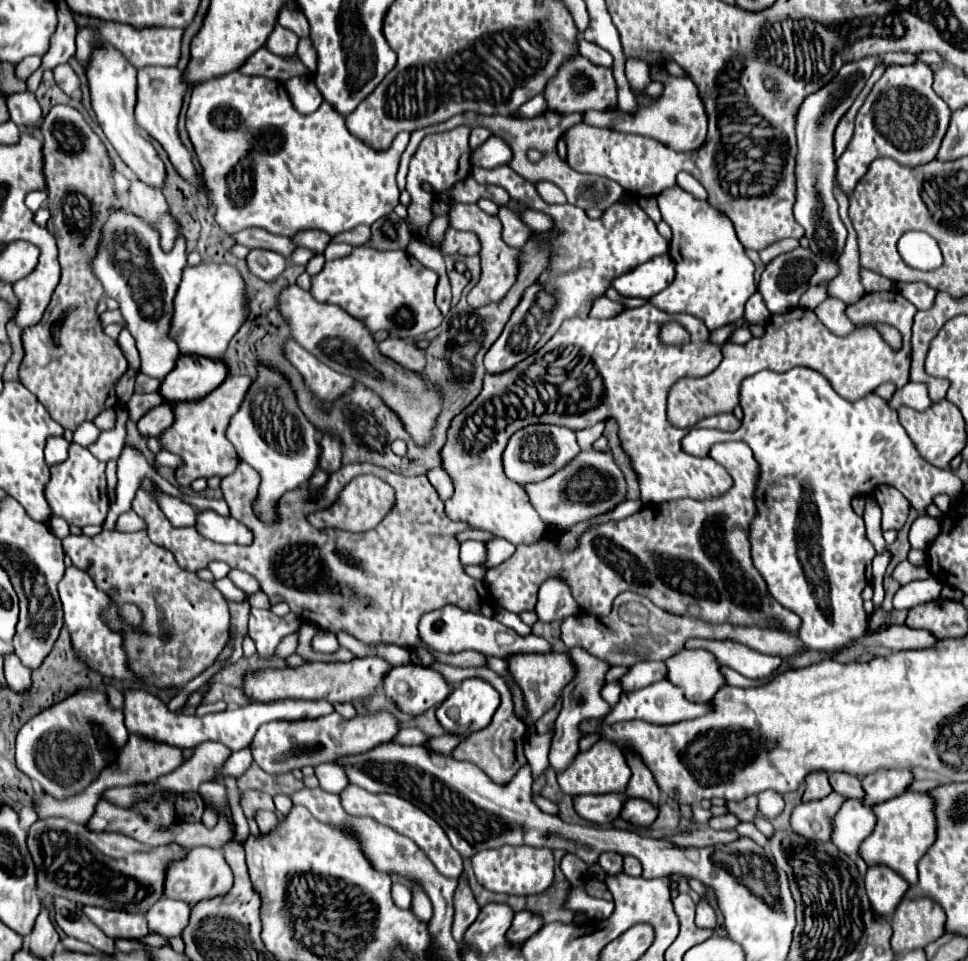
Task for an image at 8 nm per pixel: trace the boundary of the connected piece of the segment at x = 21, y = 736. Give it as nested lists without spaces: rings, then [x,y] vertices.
[[[79,689],[67,699],[43,709],[31,717],[17,733],[17,767],[35,779],[43,791],[53,797],[69,797],[85,789],[97,779],[99,771],[109,765],[111,755],[101,753],[93,739],[89,723],[97,723],[111,737],[113,747],[121,749],[127,743],[127,729],[123,723],[123,711],[113,709],[107,695],[99,689]]]

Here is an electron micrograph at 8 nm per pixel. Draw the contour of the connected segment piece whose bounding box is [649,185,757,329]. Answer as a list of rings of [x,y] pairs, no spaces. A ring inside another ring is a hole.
[[[677,185],[659,193],[657,203],[663,221],[673,231],[669,255],[675,263],[675,279],[667,289],[649,301],[665,313],[693,315],[701,319],[707,329],[717,329],[737,321],[757,287],[753,279],[753,261],[745,255],[733,223],[707,201],[695,199]]]

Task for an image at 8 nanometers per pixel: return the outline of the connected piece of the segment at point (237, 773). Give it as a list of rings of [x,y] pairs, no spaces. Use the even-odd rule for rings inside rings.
[[[249,747],[243,749],[243,751],[237,751],[237,753],[231,753],[225,763],[223,763],[223,769],[219,773],[219,779],[225,779],[225,777],[235,777],[239,779],[241,775],[245,775],[245,771],[251,767],[253,763],[253,757],[249,753]]]

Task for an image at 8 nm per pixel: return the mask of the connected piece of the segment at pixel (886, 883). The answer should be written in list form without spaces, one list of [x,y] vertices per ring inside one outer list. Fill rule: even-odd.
[[[869,867],[865,875],[865,891],[871,909],[879,917],[889,917],[903,899],[909,883],[887,867]]]

